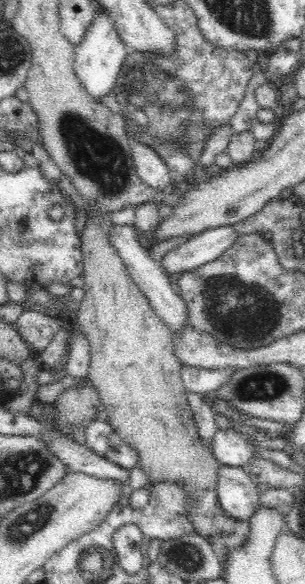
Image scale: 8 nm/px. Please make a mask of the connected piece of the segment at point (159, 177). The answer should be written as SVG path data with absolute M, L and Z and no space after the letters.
M130 138L130 141L133 161L140 180L155 190L169 190L172 181L166 163L152 147L136 139Z

